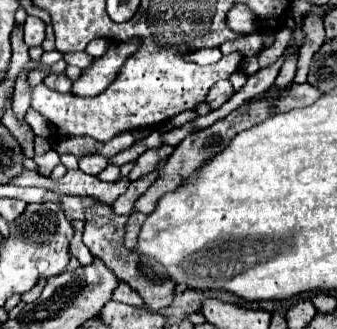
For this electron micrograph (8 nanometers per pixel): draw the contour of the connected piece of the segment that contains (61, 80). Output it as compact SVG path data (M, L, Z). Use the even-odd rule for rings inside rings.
M50 74L44 78L44 84L56 92L70 92L72 80L66 74Z

